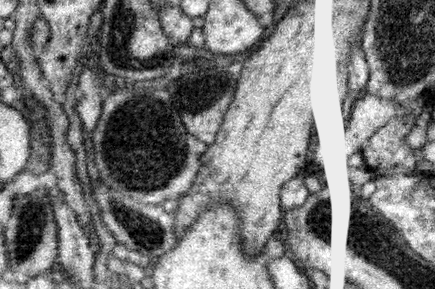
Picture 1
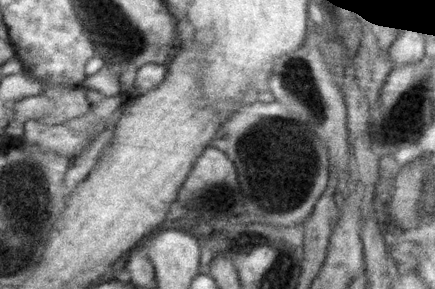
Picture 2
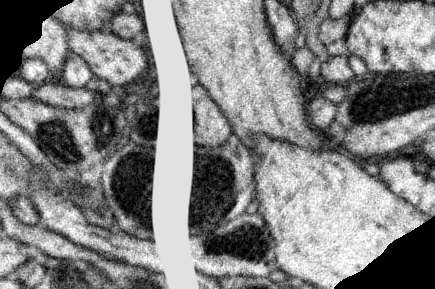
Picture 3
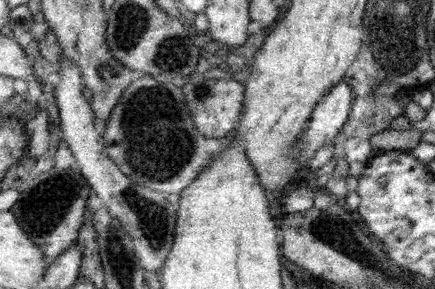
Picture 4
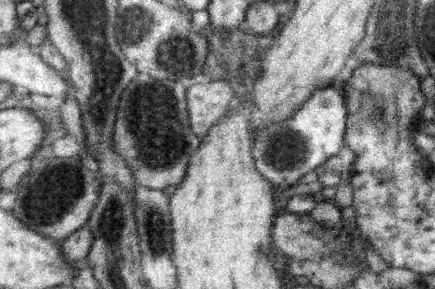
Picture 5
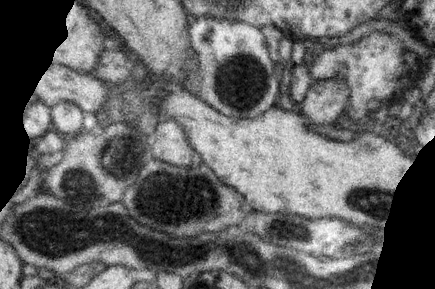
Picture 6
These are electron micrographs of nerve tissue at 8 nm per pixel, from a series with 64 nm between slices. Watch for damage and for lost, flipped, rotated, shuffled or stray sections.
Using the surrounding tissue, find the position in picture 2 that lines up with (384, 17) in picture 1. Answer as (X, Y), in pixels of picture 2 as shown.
(38, 231)

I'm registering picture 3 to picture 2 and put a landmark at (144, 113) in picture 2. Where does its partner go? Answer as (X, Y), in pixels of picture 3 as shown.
(286, 90)

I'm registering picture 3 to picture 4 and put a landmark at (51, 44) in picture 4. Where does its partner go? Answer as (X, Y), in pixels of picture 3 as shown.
(29, 212)

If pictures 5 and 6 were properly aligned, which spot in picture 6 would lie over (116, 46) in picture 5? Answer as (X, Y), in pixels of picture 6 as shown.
(93, 212)

